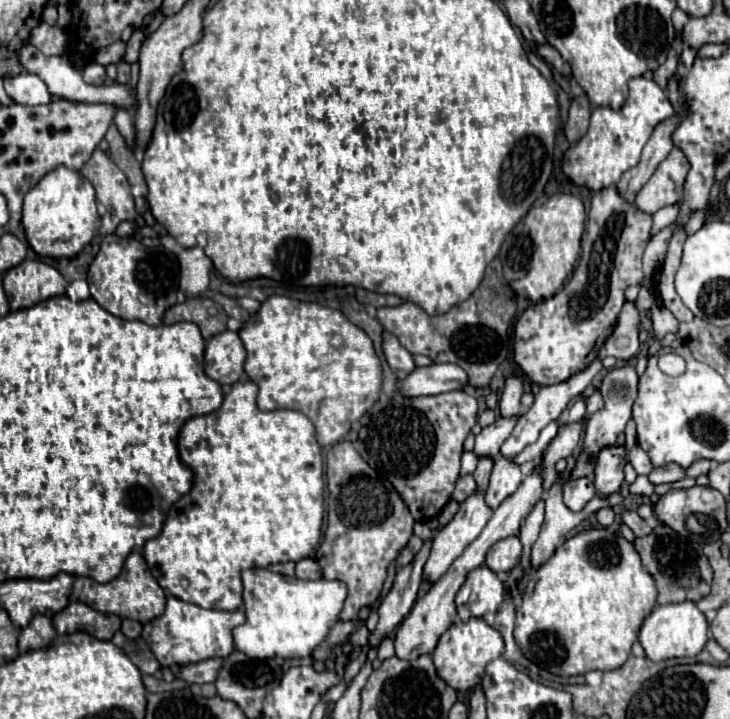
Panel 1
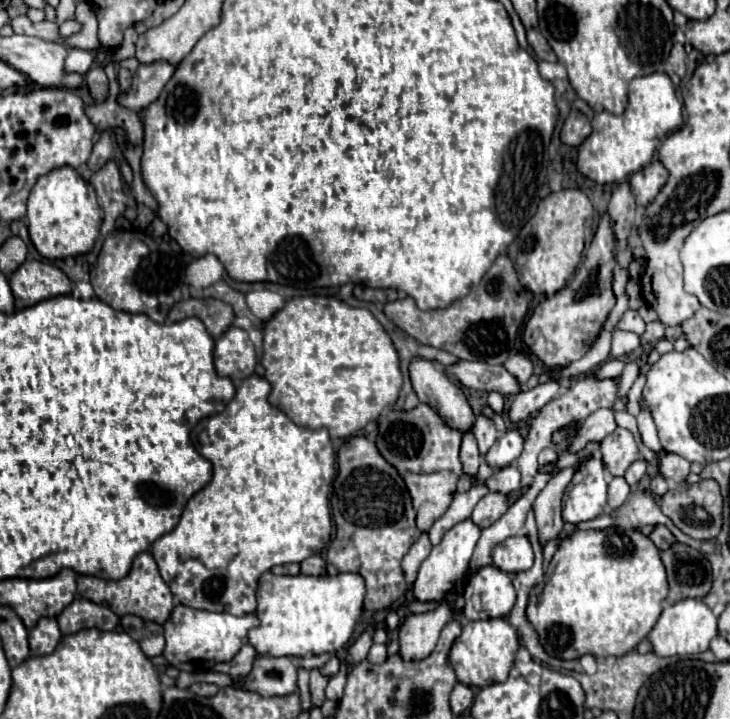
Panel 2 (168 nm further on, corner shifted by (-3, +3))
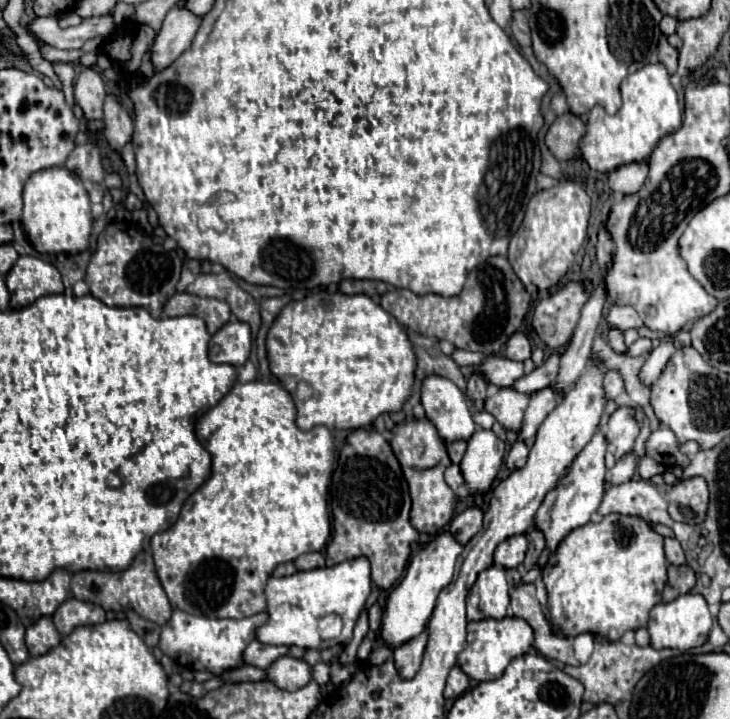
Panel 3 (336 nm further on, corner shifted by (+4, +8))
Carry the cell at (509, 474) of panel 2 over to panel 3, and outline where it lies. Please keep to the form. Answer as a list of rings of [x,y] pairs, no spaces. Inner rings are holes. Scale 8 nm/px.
[[[515,442],[513,448],[507,454],[507,468],[509,470],[521,468],[525,464],[525,460],[527,460],[527,454],[529,454],[529,448],[523,442]]]

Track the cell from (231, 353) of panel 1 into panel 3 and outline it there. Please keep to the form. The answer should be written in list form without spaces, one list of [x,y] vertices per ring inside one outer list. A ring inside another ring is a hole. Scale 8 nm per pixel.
[[[229,322],[211,336],[209,358],[217,364],[241,366],[251,352],[251,328],[245,322]]]

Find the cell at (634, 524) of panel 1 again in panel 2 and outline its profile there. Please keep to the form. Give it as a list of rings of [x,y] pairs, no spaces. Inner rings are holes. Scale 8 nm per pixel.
[[[656,525],[654,531],[650,533],[650,539],[658,549],[668,549],[676,541],[676,537],[664,525]]]

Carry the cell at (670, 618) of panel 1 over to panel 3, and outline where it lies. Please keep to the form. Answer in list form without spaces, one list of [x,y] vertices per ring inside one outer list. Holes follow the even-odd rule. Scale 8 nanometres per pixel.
[[[683,594],[673,602],[657,604],[649,614],[649,636],[653,648],[679,648],[689,650],[707,642],[709,630],[713,626],[713,618],[707,606],[707,600],[701,594]]]

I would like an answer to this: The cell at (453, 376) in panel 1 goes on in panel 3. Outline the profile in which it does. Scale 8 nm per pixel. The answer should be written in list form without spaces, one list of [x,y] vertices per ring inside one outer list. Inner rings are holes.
[[[489,356],[489,358],[481,364],[479,370],[481,370],[481,374],[485,374],[487,380],[489,380],[491,384],[495,384],[497,388],[509,388],[517,378],[523,376],[523,362]]]

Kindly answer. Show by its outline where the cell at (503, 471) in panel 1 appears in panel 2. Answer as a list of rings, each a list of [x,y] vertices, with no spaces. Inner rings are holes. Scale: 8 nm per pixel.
[[[490,491],[488,495],[484,495],[478,505],[474,507],[474,513],[472,513],[472,521],[486,529],[490,527],[494,521],[498,521],[504,513],[508,511],[508,495],[504,493],[498,493],[498,491]]]

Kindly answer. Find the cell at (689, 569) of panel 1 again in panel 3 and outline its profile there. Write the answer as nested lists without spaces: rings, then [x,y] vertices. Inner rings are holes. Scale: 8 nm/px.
[[[685,564],[685,566],[669,566],[669,582],[663,594],[663,600],[675,600],[681,594],[691,592],[691,588],[695,586],[695,574],[693,570]]]

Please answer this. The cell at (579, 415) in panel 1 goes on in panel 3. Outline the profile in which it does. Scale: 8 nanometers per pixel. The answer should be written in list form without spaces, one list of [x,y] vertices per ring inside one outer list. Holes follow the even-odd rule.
[[[639,337],[625,352],[628,356],[637,357],[652,350],[652,341],[646,337]]]

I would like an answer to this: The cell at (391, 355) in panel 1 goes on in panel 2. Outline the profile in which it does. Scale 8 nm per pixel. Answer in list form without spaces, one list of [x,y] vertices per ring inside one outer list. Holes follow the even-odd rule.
[[[414,357],[408,371],[418,399],[434,407],[450,427],[468,431],[474,425],[474,413],[462,389],[450,381],[438,365],[432,365],[432,361],[424,357]]]

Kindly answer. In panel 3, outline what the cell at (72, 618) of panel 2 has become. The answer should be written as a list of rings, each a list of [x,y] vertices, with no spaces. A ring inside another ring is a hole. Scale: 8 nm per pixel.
[[[67,598],[61,608],[53,614],[53,624],[61,636],[67,636],[77,626],[85,624],[101,624],[105,622],[105,610],[95,604],[87,604],[75,598]]]

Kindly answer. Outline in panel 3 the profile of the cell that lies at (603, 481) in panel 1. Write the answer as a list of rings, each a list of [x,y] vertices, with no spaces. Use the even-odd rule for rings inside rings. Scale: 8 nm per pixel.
[[[617,406],[617,410],[609,416],[605,428],[607,440],[615,446],[615,458],[633,450],[635,438],[639,436],[639,422],[635,418],[633,406]]]

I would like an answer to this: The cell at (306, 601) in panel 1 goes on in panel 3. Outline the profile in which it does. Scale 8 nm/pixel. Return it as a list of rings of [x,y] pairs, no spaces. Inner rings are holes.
[[[365,556],[345,560],[331,568],[315,568],[297,572],[293,576],[269,578],[267,614],[269,620],[257,628],[257,640],[273,646],[299,646],[299,648],[329,648],[347,644],[353,636],[353,626],[367,606],[371,594],[371,568]]]

